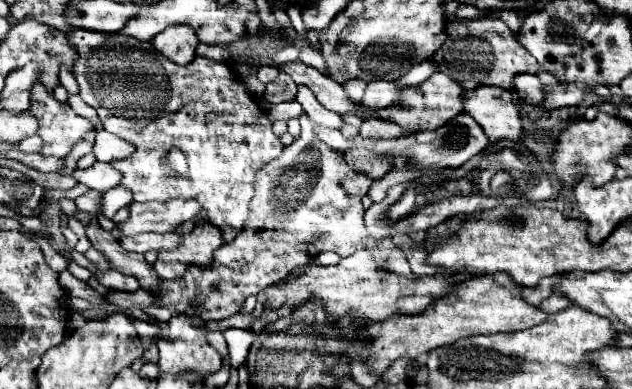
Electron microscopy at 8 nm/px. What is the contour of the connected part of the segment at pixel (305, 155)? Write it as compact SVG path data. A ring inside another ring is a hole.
M307 115L299 121L303 127L301 139L285 147L279 159L273 159L267 167L257 171L255 195L249 203L249 217L241 235L237 235L233 243L221 245L209 265L217 277L199 277L199 267L191 265L180 279L161 281L155 291L141 289L135 277L125 277L123 291L111 291L105 299L121 311L161 305L185 315L197 315L203 321L219 321L235 315L249 295L257 295L265 287L283 281L289 273L309 265L323 251L349 257L357 249L369 249L377 263L387 261L391 271L409 279L415 277L405 253L393 245L393 241L377 243L369 239L365 231L361 199L369 189L369 177L351 171L337 151L321 143L313 135L313 121Z

